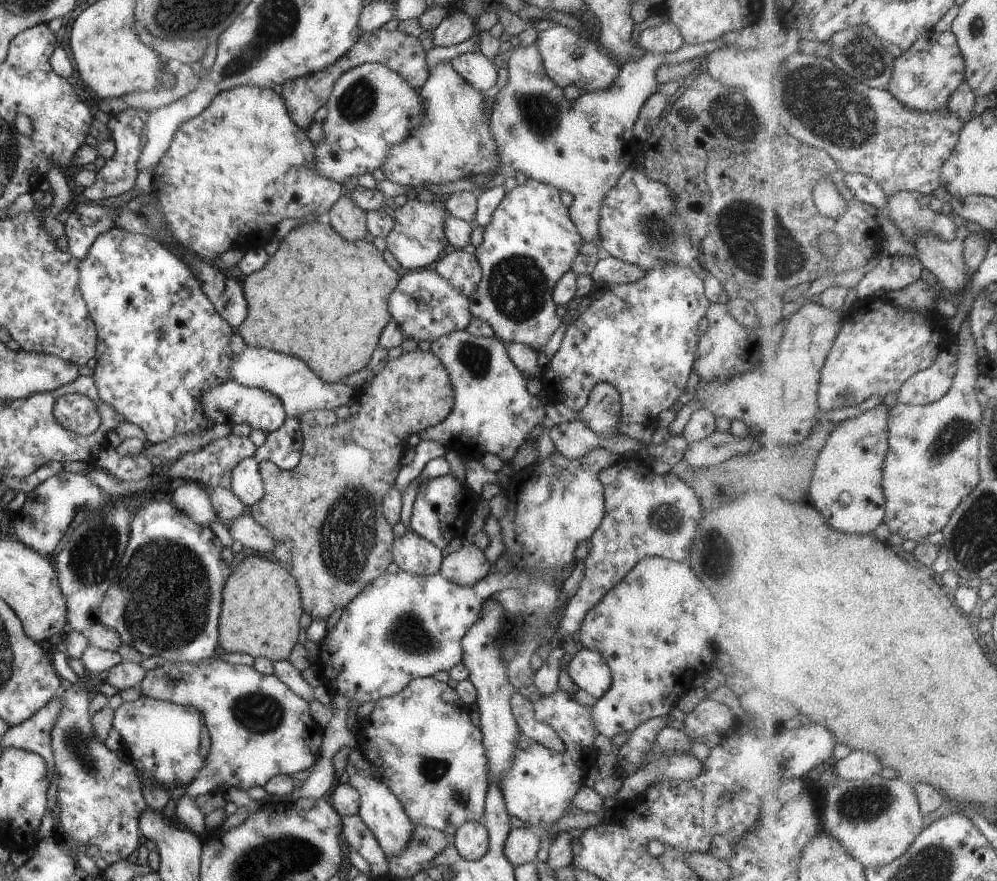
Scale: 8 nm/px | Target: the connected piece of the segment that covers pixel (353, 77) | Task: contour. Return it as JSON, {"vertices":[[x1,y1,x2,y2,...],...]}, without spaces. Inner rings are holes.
{"vertices":[[364,63,341,74,335,80,325,102,327,114,321,122,323,138,313,144,313,168,321,178,343,182,359,174,371,174,385,164,387,150,407,138,423,118,423,102,401,74,378,63],[339,140,345,144,341,148]]}

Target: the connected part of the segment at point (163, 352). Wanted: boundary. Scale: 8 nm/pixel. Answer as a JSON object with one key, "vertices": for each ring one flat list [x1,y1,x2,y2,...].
{"vertices":[[113,227,110,230,101,232,87,250,85,258,77,262,77,288,85,302,87,312,92,319,96,331,96,352,94,359,96,366,93,372,93,382,95,382,95,388,97,388,97,395,99,400,108,406,111,406,117,414,121,414,125,418,126,424,138,426,147,437,146,443,156,444,171,438,171,436,177,436,177,434,187,434,187,436,193,436,193,434,203,434,205,428,211,428,214,426,211,420,205,420,203,414,201,414,201,408,199,408,199,398,203,392,207,392,211,386,222,384,229,379,229,364,233,360,233,353,229,348,229,338,233,334,232,327,215,311,215,306,209,302,209,298,203,294,201,286,191,266,187,262,174,255,169,249,161,245,155,238,143,236,141,234,128,233,125,230,117,229]]}

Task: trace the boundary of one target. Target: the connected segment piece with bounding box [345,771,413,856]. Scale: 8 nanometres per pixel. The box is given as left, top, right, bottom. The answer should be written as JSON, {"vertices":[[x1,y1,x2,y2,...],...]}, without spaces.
{"vertices":[[358,771,353,775,347,776,345,780,349,786,355,788,359,794,359,809,357,810,358,818,367,826,367,829,373,834,375,841,381,851,387,856,391,854,401,854,407,848,407,842,411,838,413,825,407,819,403,808,395,799,395,796,383,785,378,779,370,776,363,776]]}

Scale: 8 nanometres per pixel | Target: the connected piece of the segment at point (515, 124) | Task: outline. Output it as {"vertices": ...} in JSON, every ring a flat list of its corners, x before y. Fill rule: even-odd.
{"vertices":[[715,40,697,45,684,44,679,50,665,54,644,52,639,60,620,65,615,82,607,90,584,92,573,102,567,102,563,90,545,76,539,44,513,47,502,59,506,83,497,90,495,106,487,122,503,169,521,172,527,179,571,194,573,202,568,208,569,219,582,242,593,242,598,246,597,220,601,198,636,159,640,143,633,137,632,129,641,106,657,91,655,70,661,65,697,64,705,53,717,49,711,42]]}

